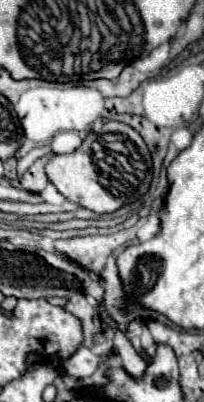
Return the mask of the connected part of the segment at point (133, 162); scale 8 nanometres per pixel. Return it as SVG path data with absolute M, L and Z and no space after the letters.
M109 120L109 122L105 122L101 126L99 134L91 132L75 152L71 152L71 154L55 154L47 162L45 172L47 172L47 178L55 184L55 188L67 200L71 200L71 202L75 202L75 204L79 204L83 208L89 208L89 210L93 210L97 214L109 214L109 212L119 210L125 204L131 204L131 202L139 200L149 190L149 184L151 184L151 156L149 156L149 150L147 150L147 146L141 140L137 130L129 128L127 124Z

